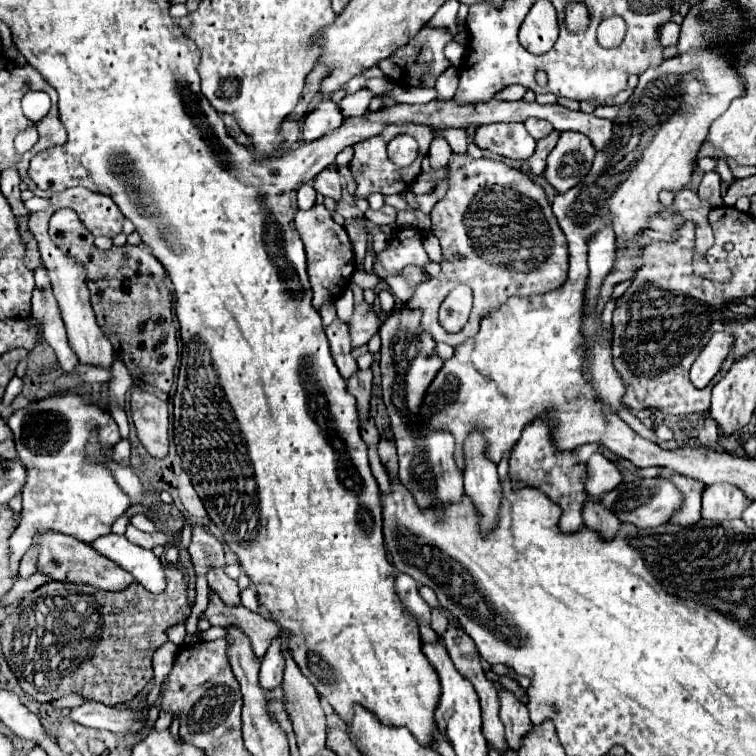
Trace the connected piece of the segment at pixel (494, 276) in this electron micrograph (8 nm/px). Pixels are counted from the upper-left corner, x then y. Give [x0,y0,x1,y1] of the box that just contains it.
[405,152,569,346]

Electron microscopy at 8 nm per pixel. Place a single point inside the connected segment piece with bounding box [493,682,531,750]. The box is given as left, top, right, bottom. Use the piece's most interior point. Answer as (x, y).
(513, 713)

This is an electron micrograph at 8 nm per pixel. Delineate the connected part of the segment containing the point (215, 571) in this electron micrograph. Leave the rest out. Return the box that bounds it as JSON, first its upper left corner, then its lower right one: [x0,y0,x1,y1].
[205,568,239,604]

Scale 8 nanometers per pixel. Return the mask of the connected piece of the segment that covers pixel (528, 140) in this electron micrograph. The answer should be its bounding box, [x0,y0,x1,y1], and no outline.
[473,122,537,160]

